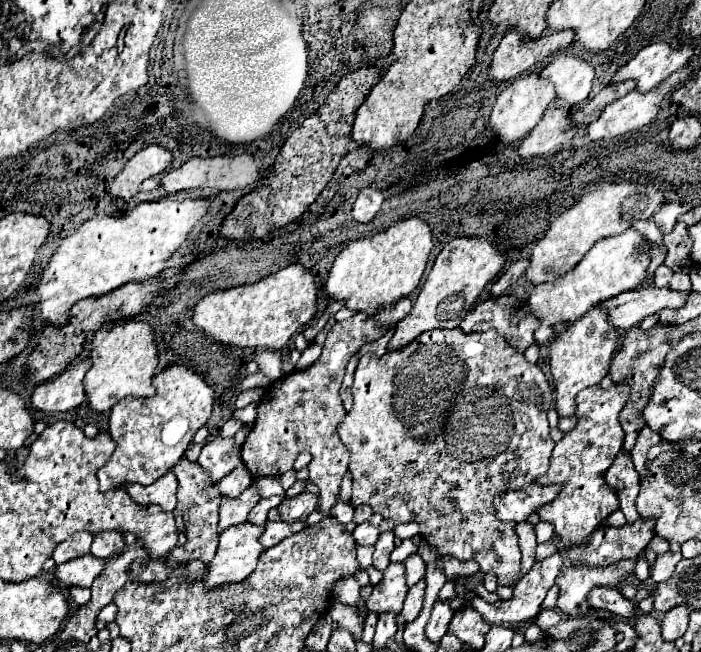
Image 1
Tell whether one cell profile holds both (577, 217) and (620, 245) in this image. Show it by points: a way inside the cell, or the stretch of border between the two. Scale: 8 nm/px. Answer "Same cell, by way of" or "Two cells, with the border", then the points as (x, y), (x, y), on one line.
Two cells, with the border (564, 274), (573, 270), (582, 261), (586, 252), (598, 240), (620, 235), (628, 230), (628, 228), (633, 227)

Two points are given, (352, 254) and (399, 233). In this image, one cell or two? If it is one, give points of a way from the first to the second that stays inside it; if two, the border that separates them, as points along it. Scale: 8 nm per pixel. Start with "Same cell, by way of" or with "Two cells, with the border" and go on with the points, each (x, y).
Same cell, by way of (375, 257)

